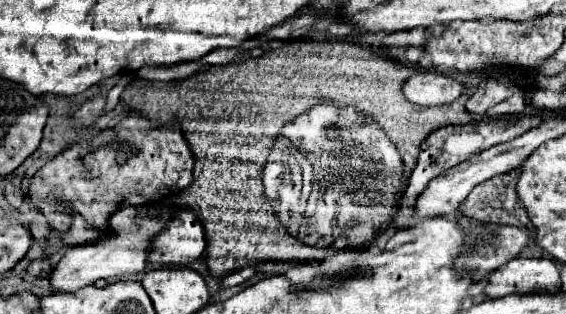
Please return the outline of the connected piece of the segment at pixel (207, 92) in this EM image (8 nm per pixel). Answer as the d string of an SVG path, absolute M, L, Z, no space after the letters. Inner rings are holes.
M310 40L310 42L284 42L284 46L270 50L258 58L248 58L240 62L230 62L224 66L212 66L204 74L190 76L180 82L140 82L136 86L126 86L122 92L122 102L130 110L138 110L140 116L146 116L148 120L158 122L158 128L162 126L180 126L190 152L196 160L196 186L188 186L184 194L190 194L186 198L186 206L194 210L194 202L202 206L202 202L210 202L210 206L218 206L222 212L270 212L270 204L264 198L262 188L262 166L268 158L268 152L276 140L276 134L280 128L296 118L298 114L304 114L314 104L320 102L334 102L340 106L352 104L356 108L366 110L368 116L372 116L386 134L394 140L398 146L404 166L408 172L414 170L418 160L420 144L428 134L434 130L448 126L448 124L468 124L470 112L464 108L466 96L460 96L458 102L442 106L442 108L418 108L406 102L402 94L402 80L412 76L412 72L422 70L408 64L398 64L384 56L384 52L374 48L362 48L354 42L340 42L340 40Z

